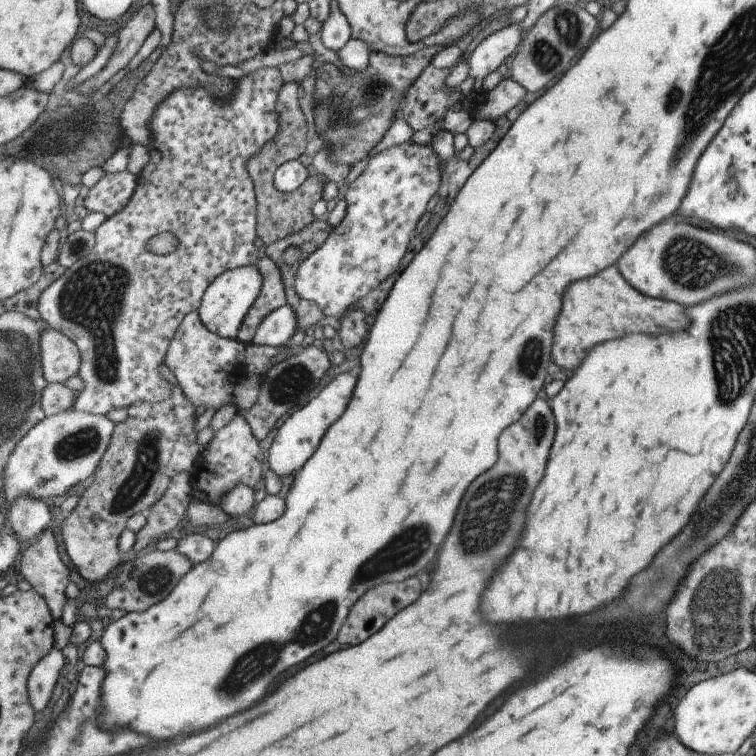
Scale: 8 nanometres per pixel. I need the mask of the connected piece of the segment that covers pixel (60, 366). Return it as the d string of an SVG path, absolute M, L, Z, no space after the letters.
M47 325L42 335L42 363L49 383L65 383L79 375L82 351L73 339Z

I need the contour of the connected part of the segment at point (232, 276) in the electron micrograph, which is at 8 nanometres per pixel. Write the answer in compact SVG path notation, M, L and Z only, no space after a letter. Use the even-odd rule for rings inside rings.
M258 264L226 270L218 276L203 295L202 305L198 308L202 321L215 333L228 339L237 339L247 313L261 294L263 275Z

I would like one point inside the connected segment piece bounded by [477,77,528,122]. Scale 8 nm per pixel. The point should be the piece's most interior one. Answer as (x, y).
(508, 93)

